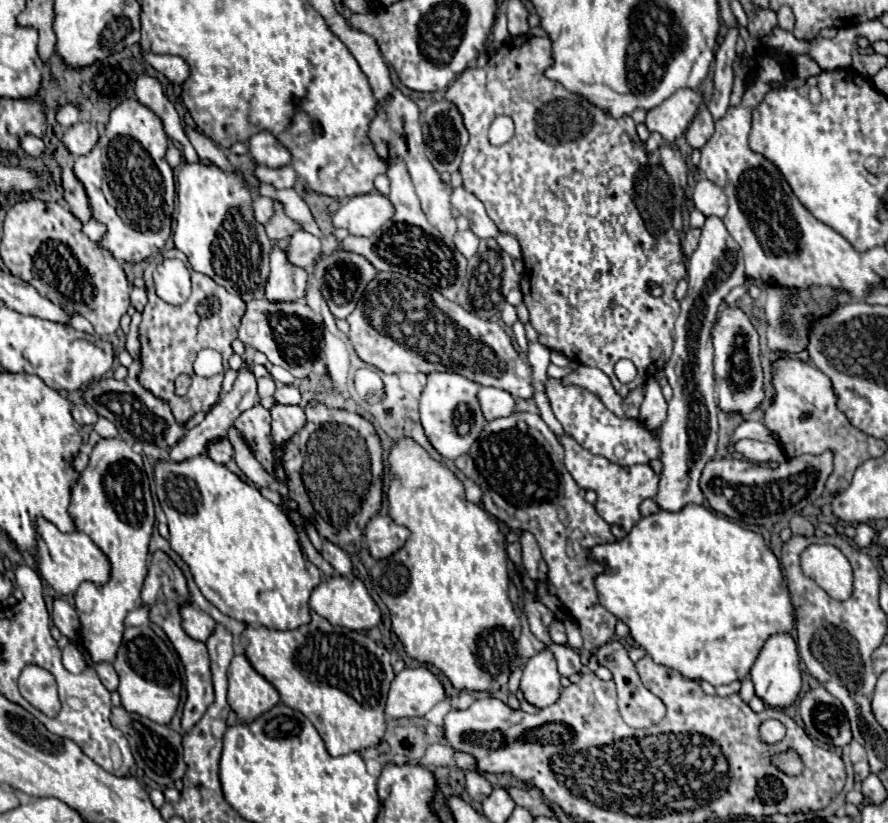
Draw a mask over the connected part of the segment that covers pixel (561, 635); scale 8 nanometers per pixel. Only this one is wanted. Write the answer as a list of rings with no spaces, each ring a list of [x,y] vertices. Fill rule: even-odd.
[[[554,620],[550,624],[550,640],[556,644],[566,644],[566,632],[564,632],[564,624],[560,620]]]

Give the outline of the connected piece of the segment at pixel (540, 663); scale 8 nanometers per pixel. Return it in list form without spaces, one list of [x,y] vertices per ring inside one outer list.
[[[548,648],[536,652],[524,666],[520,690],[524,700],[546,708],[552,706],[560,696],[560,674],[556,670],[556,658]]]

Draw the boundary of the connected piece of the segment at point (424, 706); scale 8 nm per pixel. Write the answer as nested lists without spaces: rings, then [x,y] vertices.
[[[404,668],[392,680],[384,712],[390,718],[424,716],[440,700],[444,700],[444,688],[428,668]]]

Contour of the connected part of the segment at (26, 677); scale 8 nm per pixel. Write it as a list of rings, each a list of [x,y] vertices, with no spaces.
[[[26,666],[18,680],[20,694],[38,710],[48,716],[56,716],[60,710],[60,700],[56,692],[54,676],[38,666]]]

